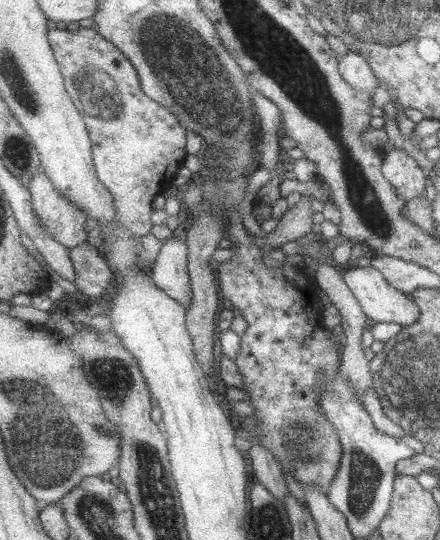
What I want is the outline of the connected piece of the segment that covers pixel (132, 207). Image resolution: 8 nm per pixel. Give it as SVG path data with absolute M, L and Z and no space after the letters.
M80 27L75 32L54 28L49 31L49 40L64 74L68 93L87 121L93 143L96 175L114 195L118 225L139 238L152 234L152 201L154 197L166 193L173 187L178 170L184 166L188 155L188 130L167 106L160 105L160 102L154 101L144 93L139 70L132 65L122 49L108 41L108 38L95 27Z

